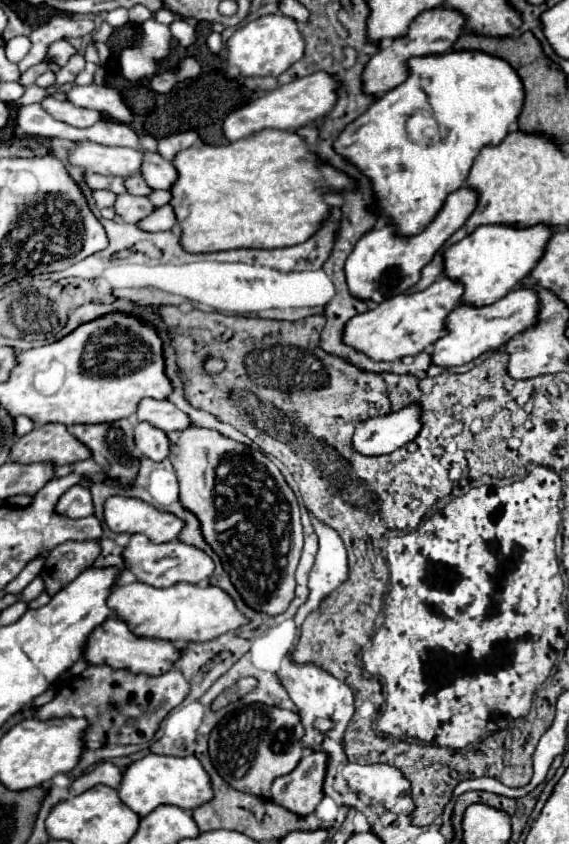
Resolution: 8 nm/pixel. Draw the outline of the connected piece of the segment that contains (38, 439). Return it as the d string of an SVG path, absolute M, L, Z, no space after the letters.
M39 424L29 434L17 438L11 448L11 460L21 464L53 462L63 466L87 458L91 458L91 450L75 440L65 424Z

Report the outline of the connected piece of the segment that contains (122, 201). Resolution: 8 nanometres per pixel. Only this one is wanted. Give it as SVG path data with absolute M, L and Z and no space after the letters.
M121 194L117 196L115 202L115 212L123 218L123 222L137 224L145 216L149 216L155 210L153 202L145 196L131 196L131 194Z

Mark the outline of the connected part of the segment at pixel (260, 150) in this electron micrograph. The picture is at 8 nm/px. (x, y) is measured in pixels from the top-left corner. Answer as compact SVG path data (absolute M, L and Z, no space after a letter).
M263 130L223 146L191 146L181 150L173 164L179 180L171 190L171 204L183 228L181 244L195 254L301 244L331 214L323 194L357 188L355 178L327 164L307 146L303 136L291 130Z

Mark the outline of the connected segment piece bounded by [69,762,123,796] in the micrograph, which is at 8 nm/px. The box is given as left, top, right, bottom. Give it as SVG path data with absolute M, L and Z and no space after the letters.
M101 762L91 772L79 776L71 784L69 792L71 792L71 796L79 796L79 794L83 794L85 790L89 790L89 788L93 788L97 784L107 784L111 788L119 788L121 780L123 780L123 768L121 766L117 766L113 762Z

